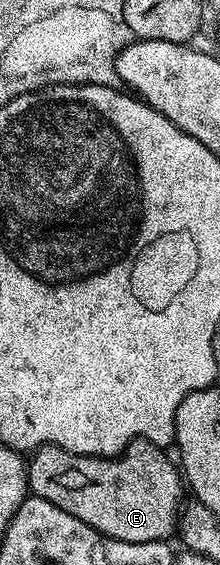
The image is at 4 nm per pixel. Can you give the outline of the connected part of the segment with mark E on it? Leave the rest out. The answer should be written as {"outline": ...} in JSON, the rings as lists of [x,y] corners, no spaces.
{"outline":[[[138,437],[116,457],[90,457],[80,453],[68,453],[57,445],[42,445],[28,458],[29,491],[32,496],[47,499],[47,503],[55,503],[67,515],[75,515],[75,519],[83,519],[87,527],[107,535],[111,539],[119,539],[123,543],[151,543],[163,541],[174,536],[175,526],[179,521],[179,504],[183,477],[178,466],[169,462],[164,448],[151,443],[146,437]]]}

